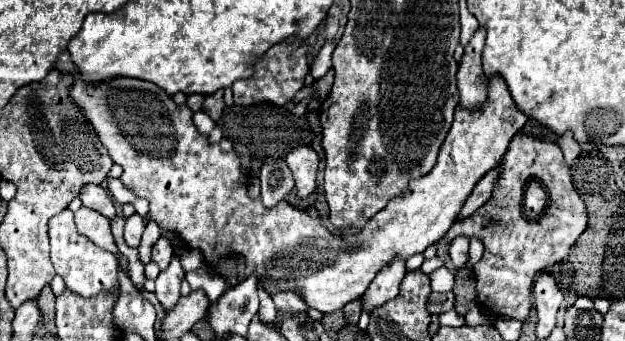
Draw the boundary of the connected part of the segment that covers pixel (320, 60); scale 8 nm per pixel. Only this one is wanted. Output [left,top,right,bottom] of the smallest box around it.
[311,41,337,79]

